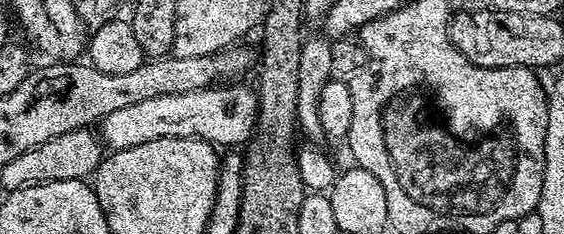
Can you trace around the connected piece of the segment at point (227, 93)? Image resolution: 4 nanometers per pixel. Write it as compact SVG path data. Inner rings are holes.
M219 84L196 88L196 92L152 96L152 100L140 100L140 104L108 112L100 122L101 141L111 151L136 148L136 144L148 144L148 140L161 138L199 138L216 148L241 147L249 143L258 125L258 96L251 87L249 90L238 85L242 84Z

